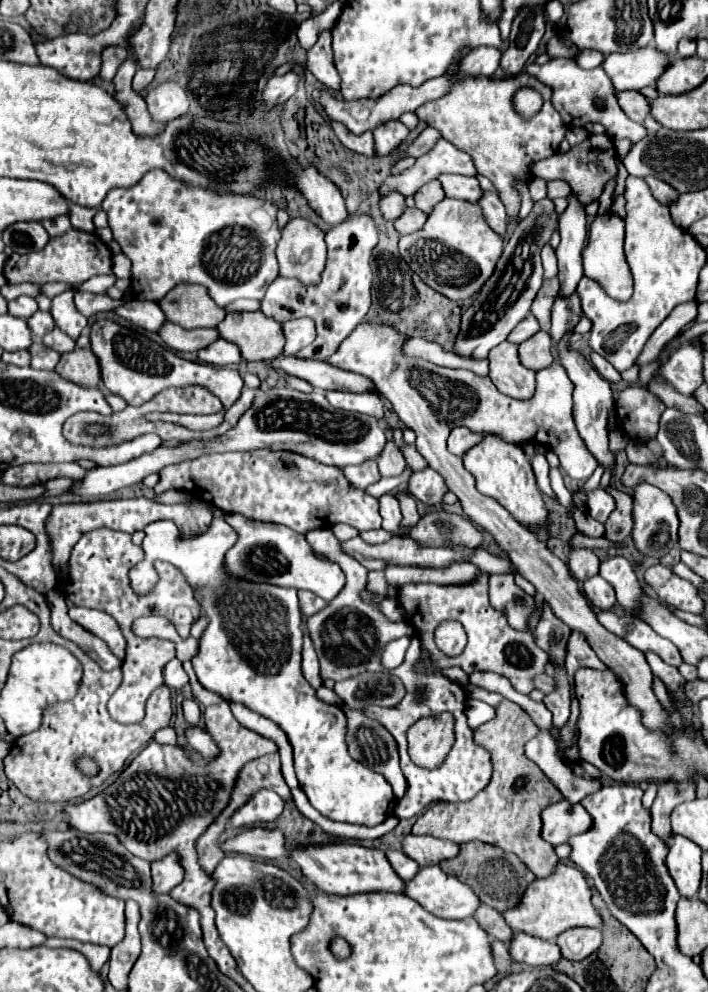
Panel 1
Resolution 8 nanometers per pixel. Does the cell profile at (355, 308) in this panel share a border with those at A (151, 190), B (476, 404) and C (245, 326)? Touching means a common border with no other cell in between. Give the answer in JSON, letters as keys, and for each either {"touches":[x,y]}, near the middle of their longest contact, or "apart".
{"A":{"touches":[267,288]},"B":{"touches":[342,340]},"C":{"touches":[269,316]}}

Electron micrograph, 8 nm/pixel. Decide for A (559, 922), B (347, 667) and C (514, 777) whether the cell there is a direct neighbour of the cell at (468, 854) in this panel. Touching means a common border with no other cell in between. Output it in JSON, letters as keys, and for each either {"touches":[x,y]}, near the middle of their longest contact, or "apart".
{"A":{"touches":[521,896]},"B":"apart","C":{"touches":[503,850]}}

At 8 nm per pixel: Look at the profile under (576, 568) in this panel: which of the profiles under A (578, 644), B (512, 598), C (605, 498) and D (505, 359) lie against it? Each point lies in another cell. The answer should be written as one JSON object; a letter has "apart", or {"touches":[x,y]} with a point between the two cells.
{"A":"apart","B":"apart","C":"apart","D":"apart"}

